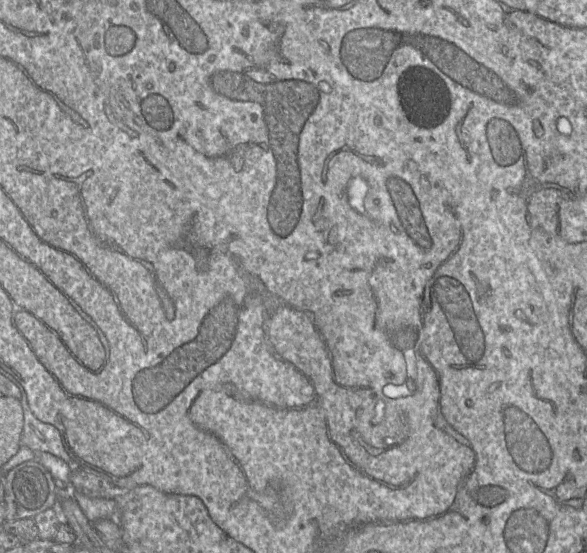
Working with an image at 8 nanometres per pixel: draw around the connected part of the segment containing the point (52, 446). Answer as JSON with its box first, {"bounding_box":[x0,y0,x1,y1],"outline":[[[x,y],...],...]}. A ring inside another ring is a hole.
{"bounding_box":[18,382,81,472],"outline":[[[18,382],[18,384],[21,386],[21,389],[19,389],[21,393],[20,401],[21,401],[21,406],[23,410],[23,416],[24,416],[24,425],[23,425],[23,431],[21,435],[21,445],[33,450],[35,453],[50,453],[58,458],[61,458],[69,465],[69,468],[72,472],[80,470],[81,467],[80,464],[74,461],[66,451],[58,429],[51,424],[43,423],[39,421],[34,416],[34,414],[32,413],[28,405],[26,392],[23,386],[21,385],[21,383]]]}

